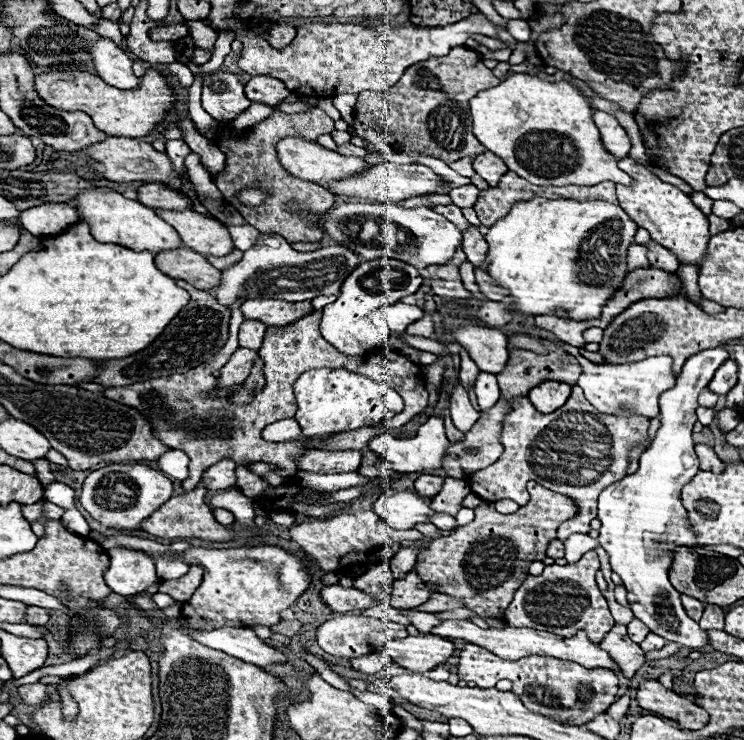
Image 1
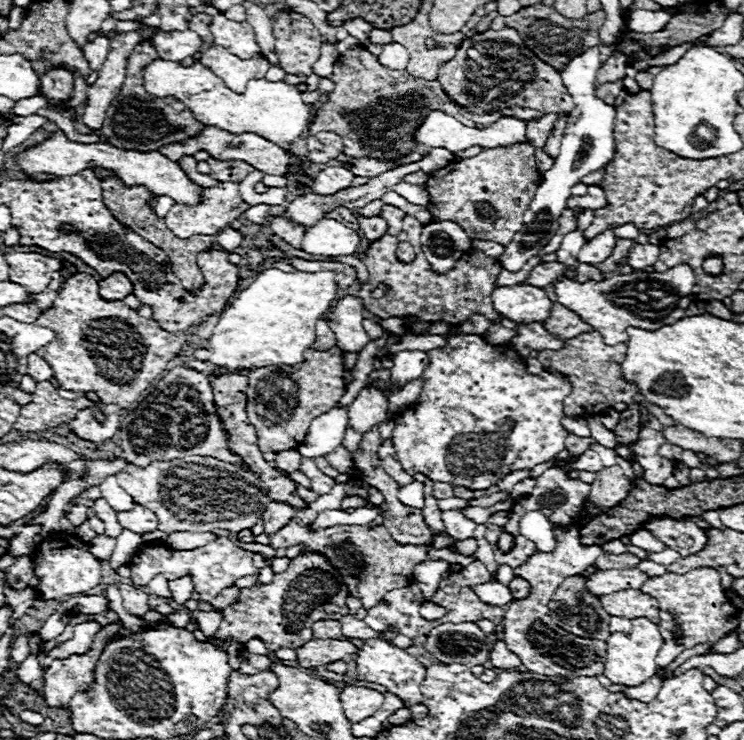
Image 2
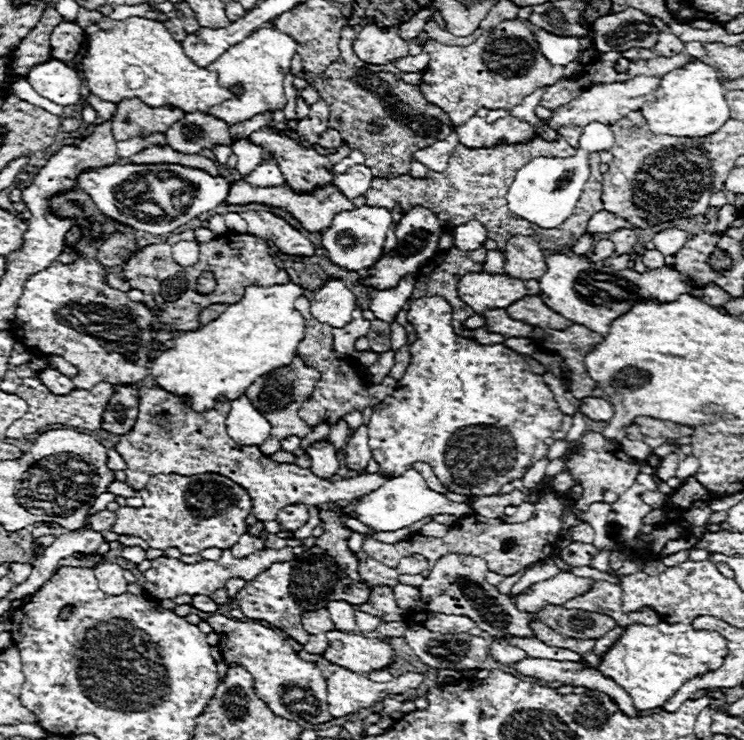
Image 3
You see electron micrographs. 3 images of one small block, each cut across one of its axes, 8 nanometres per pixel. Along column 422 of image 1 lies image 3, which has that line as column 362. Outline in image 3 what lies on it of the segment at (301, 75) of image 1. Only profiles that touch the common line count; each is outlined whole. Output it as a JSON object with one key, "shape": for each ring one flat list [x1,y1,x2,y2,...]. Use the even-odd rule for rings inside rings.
{"shape":[[368,24,358,32,354,52,366,64,388,64,408,54,408,42,398,36,398,26,394,26,394,30,382,30]]}

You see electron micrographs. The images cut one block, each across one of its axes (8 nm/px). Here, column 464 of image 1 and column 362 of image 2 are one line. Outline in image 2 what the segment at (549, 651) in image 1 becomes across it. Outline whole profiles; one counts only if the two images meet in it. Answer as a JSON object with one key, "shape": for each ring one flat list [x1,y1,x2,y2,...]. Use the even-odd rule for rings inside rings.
{"shape":[[346,616,340,620,342,622,342,636,344,638,358,638,358,640,370,640,376,638,378,632,374,632,372,628,368,628,362,620,354,618,354,616]]}

